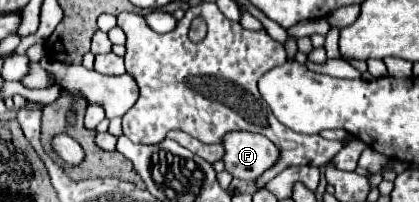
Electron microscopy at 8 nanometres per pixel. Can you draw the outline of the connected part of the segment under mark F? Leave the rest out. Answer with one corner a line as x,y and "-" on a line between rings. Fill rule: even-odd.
232,131
224,139
226,171
244,181
256,181
280,159
278,147
264,135

